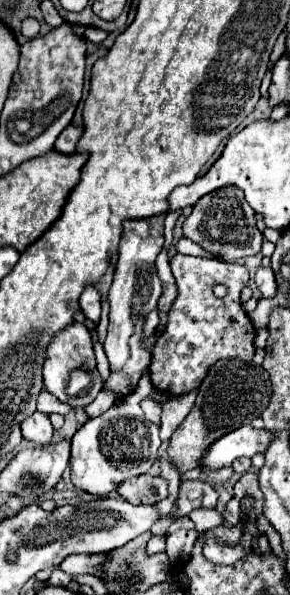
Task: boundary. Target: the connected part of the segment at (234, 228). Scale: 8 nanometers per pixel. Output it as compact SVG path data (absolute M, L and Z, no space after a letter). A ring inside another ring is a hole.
M237 187L217 189L197 201L191 215L183 223L183 235L221 261L235 261L239 257L257 255L263 243L263 235L255 227L255 211L249 207L241 189Z

